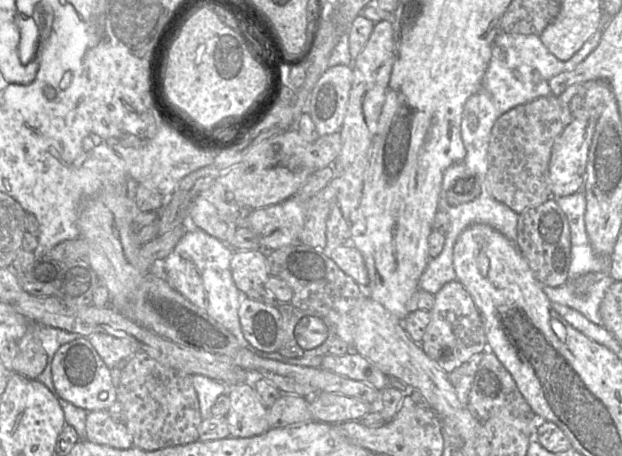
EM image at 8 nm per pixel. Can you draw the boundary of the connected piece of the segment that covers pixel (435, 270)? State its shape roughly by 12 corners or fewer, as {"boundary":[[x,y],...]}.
{"boundary":[[454,228],[441,253],[429,258],[419,288],[435,295],[457,279],[453,248]]}

